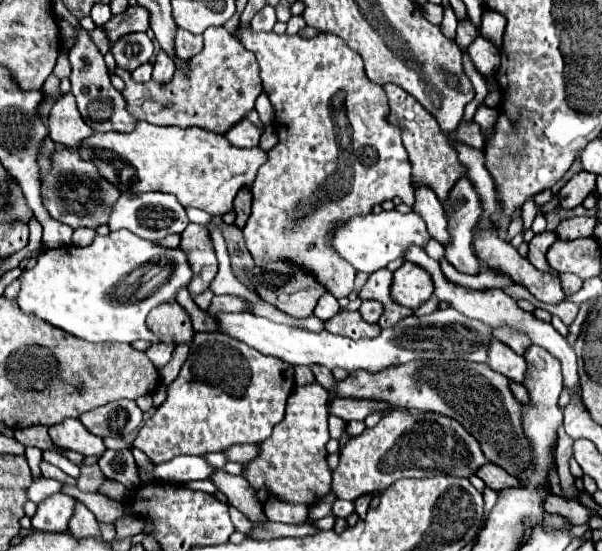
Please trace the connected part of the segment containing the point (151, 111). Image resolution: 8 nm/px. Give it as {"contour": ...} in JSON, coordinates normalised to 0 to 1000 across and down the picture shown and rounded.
{"contour":[[[350,47],[337,62],[337,94],[314,105],[311,134],[304,134],[304,127],[294,127],[277,156],[257,145],[238,152],[224,149],[218,142],[218,131],[191,120],[188,131],[208,145],[204,174],[211,181],[214,207],[257,229],[331,229],[374,243],[424,196],[424,181],[437,167],[424,98],[407,91],[397,73],[390,73],[390,65],[380,62],[370,47]]]}

